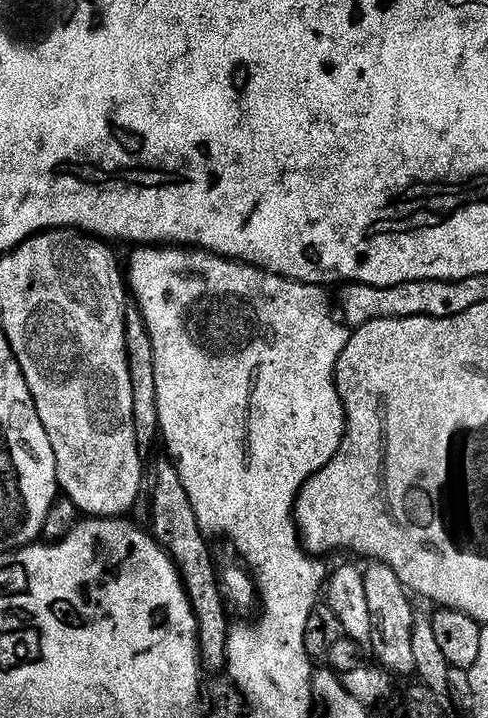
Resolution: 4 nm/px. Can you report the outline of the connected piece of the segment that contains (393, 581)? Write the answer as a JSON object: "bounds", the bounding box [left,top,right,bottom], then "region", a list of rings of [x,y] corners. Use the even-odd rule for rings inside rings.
{"bounds":[363,562,415,674],"region":[[[372,562],[363,569],[366,582],[366,602],[370,610],[370,626],[372,627],[372,643],[370,652],[377,656],[379,663],[385,669],[397,670],[401,668],[409,674],[415,673],[414,649],[410,642],[412,637],[412,621],[414,611],[408,602],[410,593],[404,583],[390,570],[390,566],[379,562]]]}

